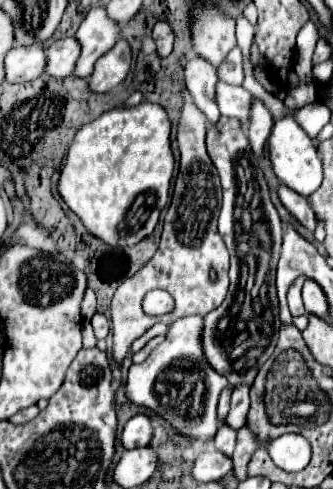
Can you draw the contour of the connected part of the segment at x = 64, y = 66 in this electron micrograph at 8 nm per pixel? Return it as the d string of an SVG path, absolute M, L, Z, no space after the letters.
M74 36L60 38L46 48L46 56L48 56L46 72L50 76L56 76L56 78L72 76L76 70L78 56L80 56L80 44Z

